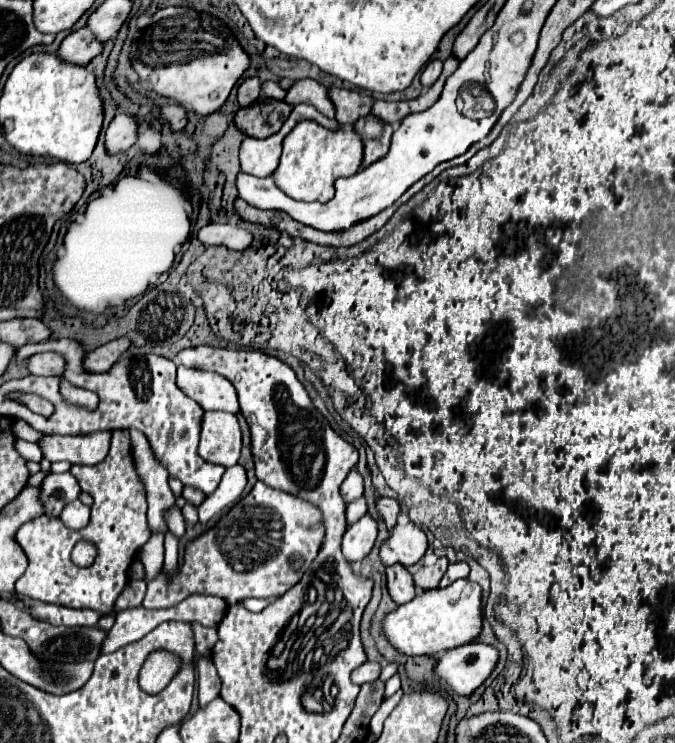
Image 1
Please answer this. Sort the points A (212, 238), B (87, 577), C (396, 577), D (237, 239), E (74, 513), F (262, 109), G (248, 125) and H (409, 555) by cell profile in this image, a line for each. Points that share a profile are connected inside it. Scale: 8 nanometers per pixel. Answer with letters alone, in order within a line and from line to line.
A D
B
C
E
F G
H

